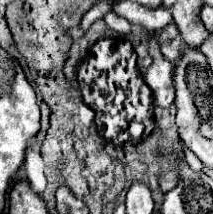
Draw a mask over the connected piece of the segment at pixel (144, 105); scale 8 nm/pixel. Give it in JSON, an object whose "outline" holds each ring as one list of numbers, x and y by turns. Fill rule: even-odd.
{"outline":[[107,37,107,41,97,41,89,49,89,55,81,61,77,79,85,105,95,111,95,125,103,139,107,139,115,147,123,147,125,143,139,143,141,139,151,135,151,131,155,129,153,95,137,69,137,55,129,41,111,37],[133,121,145,127,141,139,133,139,129,135,129,123]]}

